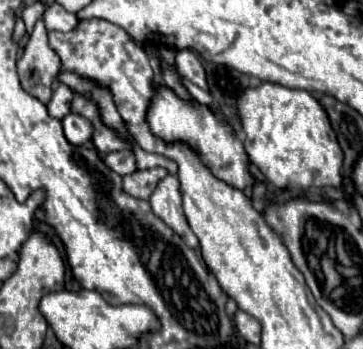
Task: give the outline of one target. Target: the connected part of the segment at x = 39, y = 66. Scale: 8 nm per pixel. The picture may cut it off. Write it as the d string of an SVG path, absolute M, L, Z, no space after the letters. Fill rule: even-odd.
M37 19L23 57L17 61L21 87L41 103L47 103L51 99L51 81L59 73L59 67L61 61L59 55L49 47L43 19Z

